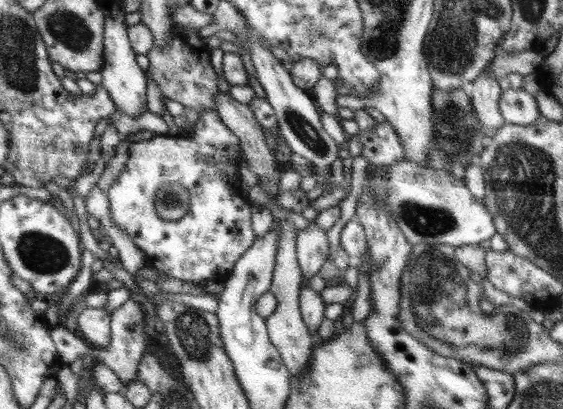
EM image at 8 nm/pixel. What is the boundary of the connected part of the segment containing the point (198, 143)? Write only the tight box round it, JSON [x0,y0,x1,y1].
[107,109,256,284]

